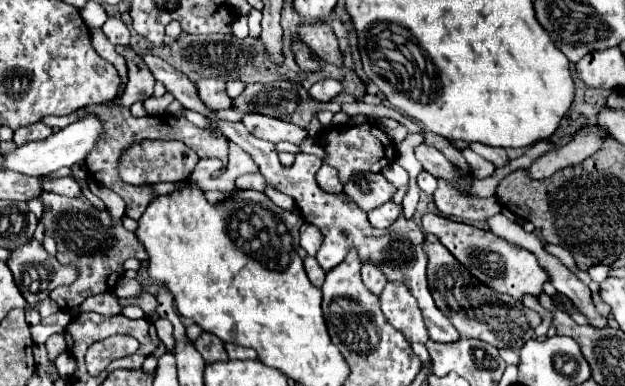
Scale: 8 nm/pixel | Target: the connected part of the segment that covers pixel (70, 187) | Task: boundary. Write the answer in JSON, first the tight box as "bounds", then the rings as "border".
{"bounds":[42,177,82,197],"border":[[[60,177],[57,179],[44,179],[42,183],[44,191],[50,191],[50,193],[60,193],[60,195],[66,195],[66,197],[74,197],[74,195],[82,195],[79,184],[70,179],[69,177]]]}

